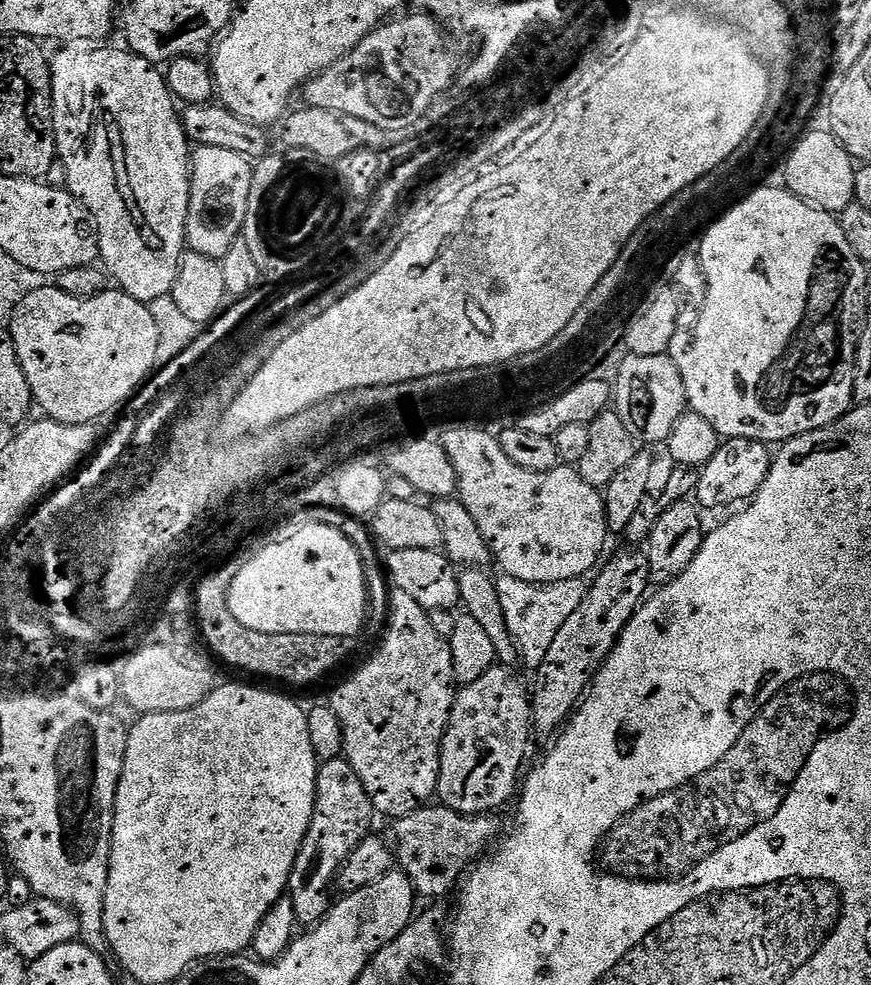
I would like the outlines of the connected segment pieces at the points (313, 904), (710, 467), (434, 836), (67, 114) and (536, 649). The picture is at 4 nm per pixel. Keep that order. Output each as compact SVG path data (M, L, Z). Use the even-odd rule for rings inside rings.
M343 758L323 761L316 770L316 805L310 822L308 839L294 862L290 881L290 897L294 914L301 925L315 926L324 919L330 907L328 887L333 887L341 865L353 850L373 831L374 809L362 786L362 778L354 774L354 766ZM316 840L316 861L312 864L312 843Z
M728 438L720 442L717 452L699 469L700 477L696 483L694 500L701 509L724 508L727 504L736 504L739 500L751 501L756 491L766 482L774 452L769 445L758 440L746 438Z
M428 804L418 811L406 816L399 817L393 824L397 844L394 844L396 862L399 869L411 882L412 887L419 897L440 898L446 895L451 889L463 879L467 870L474 861L477 861L482 853L496 838L501 835L500 822L498 817L485 814L482 816L466 816L441 804Z
M68 46L65 52L60 52L55 57L54 55L50 60L50 67L52 69L52 95L54 97L54 115L56 118L56 155L58 157L59 163L64 164L64 176L68 179L68 184L66 183L67 191L71 192L73 196L79 198L83 204L87 206L90 210L90 214L96 220L96 232L100 236L100 260L106 265L107 271L111 273L116 280L121 289L127 292L129 296L133 296L135 300L143 300L145 302L153 302L152 300L160 300L171 293L174 282L178 278L178 270L180 269L180 261L184 258L184 253L186 251L186 241L188 239L188 211L190 210L190 190L192 189L192 157L190 155L190 141L187 134L184 132L184 122L181 113L177 110L178 104L174 99L172 92L168 88L168 81L166 79L165 73L161 71L157 65L153 64L152 61L142 58L139 54L134 51L129 50L127 47L121 46L121 48L104 48L108 46L92 46L89 52L79 52L79 47Z
M502 574L497 577L496 589L506 617L507 629L510 630L511 637L514 638L520 651L521 661L535 672L546 658L546 653L550 650L551 643L554 642L554 637L563 623L574 614L579 603L582 602L589 585L583 577L545 586Z

